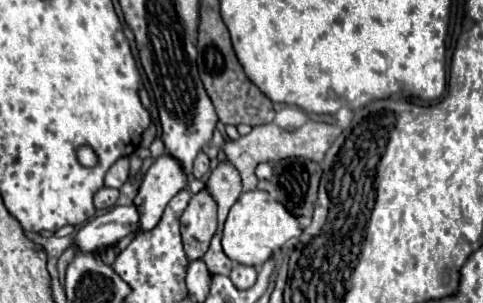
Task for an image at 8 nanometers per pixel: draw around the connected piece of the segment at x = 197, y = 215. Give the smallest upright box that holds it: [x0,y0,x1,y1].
[180,187,218,259]

